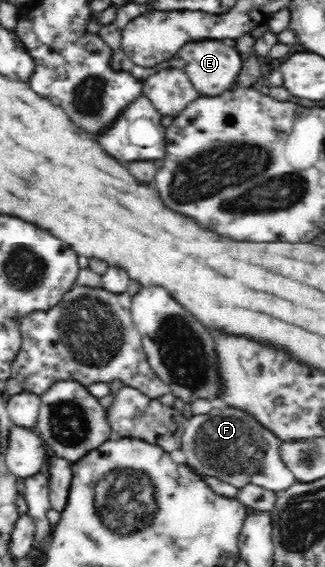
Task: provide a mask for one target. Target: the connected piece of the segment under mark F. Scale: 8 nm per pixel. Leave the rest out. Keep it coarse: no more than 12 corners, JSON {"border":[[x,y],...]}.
{"border":[[217,405],[187,421],[196,472],[238,489],[297,482],[282,441],[252,414]]}

